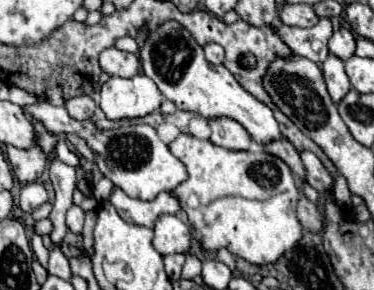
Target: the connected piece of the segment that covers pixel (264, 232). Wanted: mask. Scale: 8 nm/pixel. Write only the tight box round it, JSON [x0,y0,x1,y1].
[168,134,302,266]

